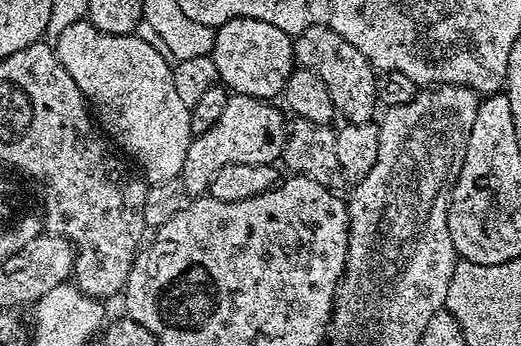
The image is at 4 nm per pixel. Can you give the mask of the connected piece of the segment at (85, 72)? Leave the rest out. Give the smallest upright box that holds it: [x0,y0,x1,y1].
[53,19,193,184]

